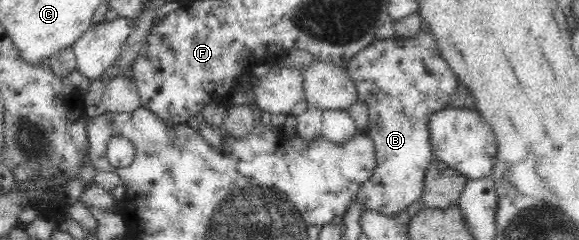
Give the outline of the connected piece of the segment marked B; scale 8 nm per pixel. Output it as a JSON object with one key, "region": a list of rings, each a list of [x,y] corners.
{"region":[[[420,30],[412,38],[395,36],[388,40],[375,40],[372,45],[355,54],[346,69],[355,85],[358,100],[367,105],[368,121],[364,130],[373,139],[377,159],[374,176],[358,190],[357,202],[365,209],[394,217],[416,200],[421,201],[425,173],[434,159],[429,118],[433,112],[449,106],[449,95],[455,92],[460,80],[440,55],[428,30]]]}

